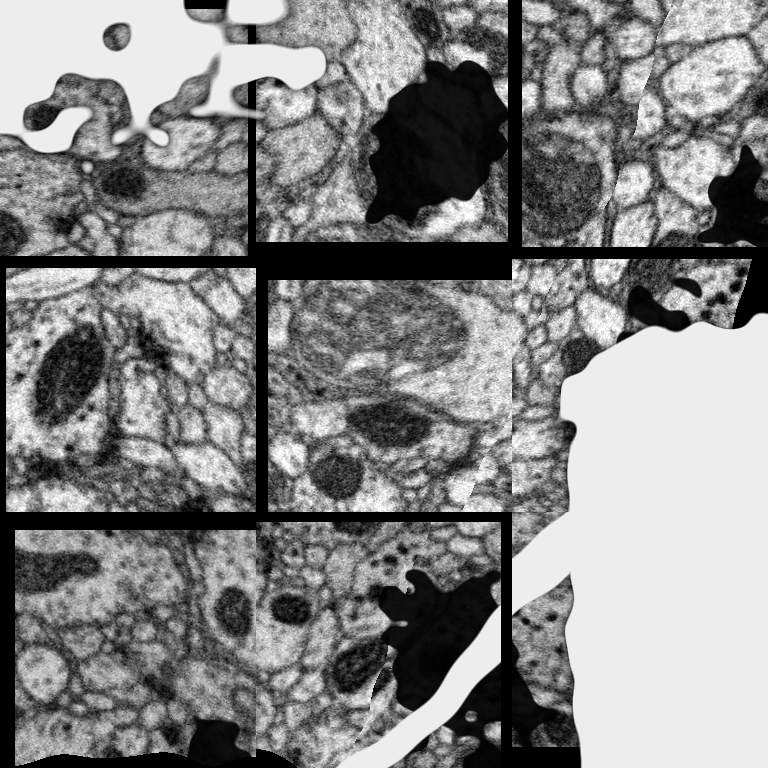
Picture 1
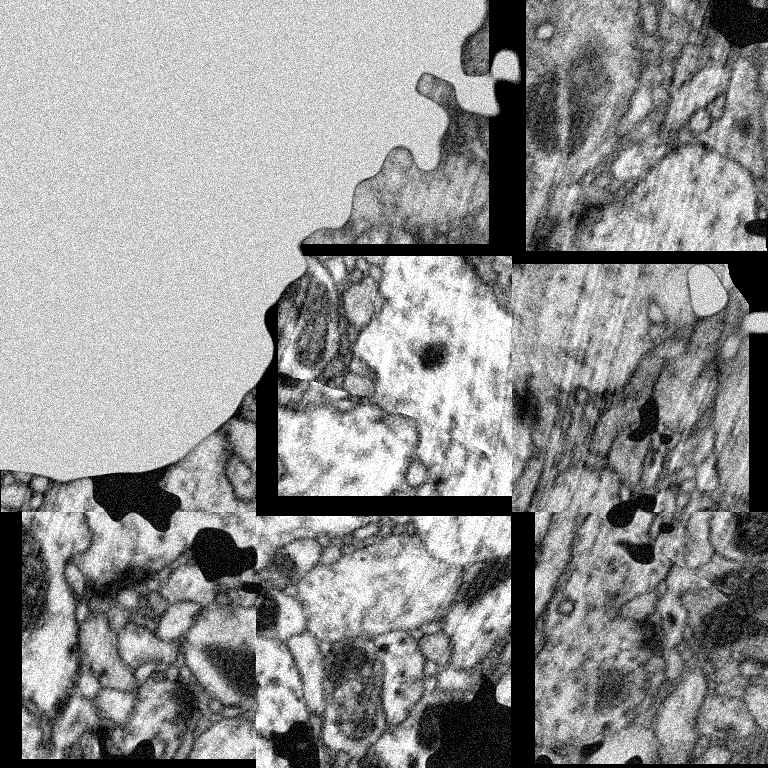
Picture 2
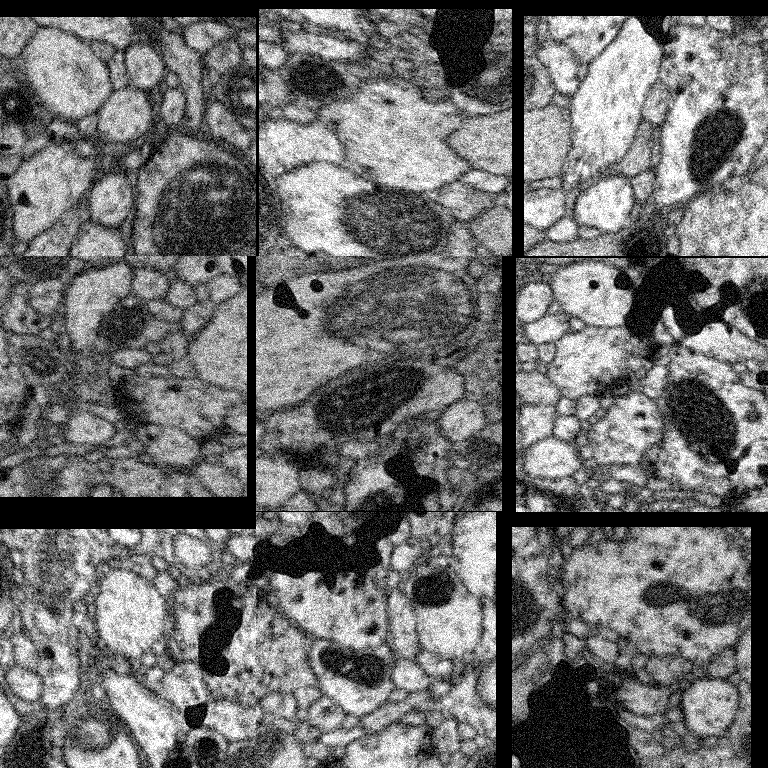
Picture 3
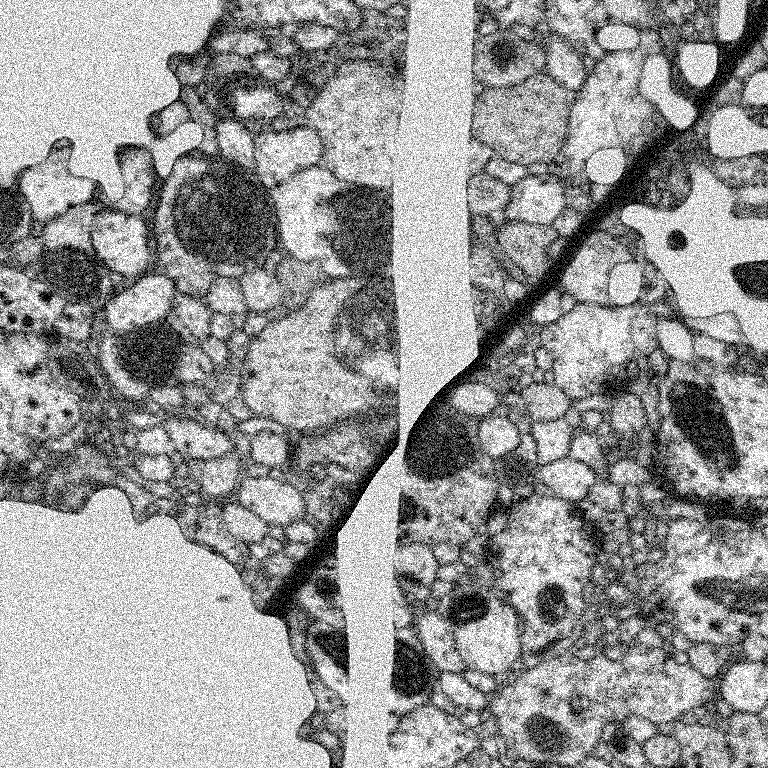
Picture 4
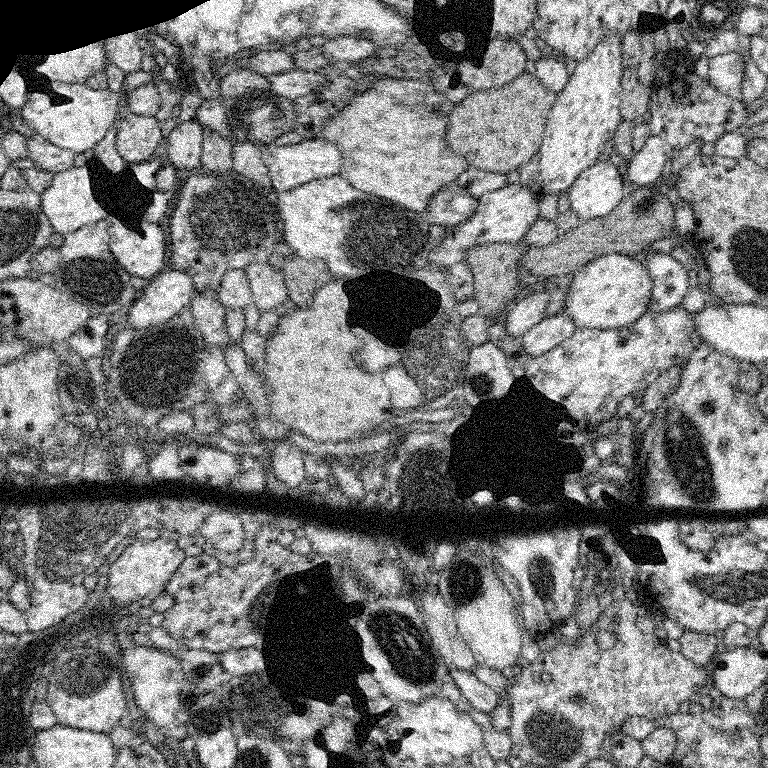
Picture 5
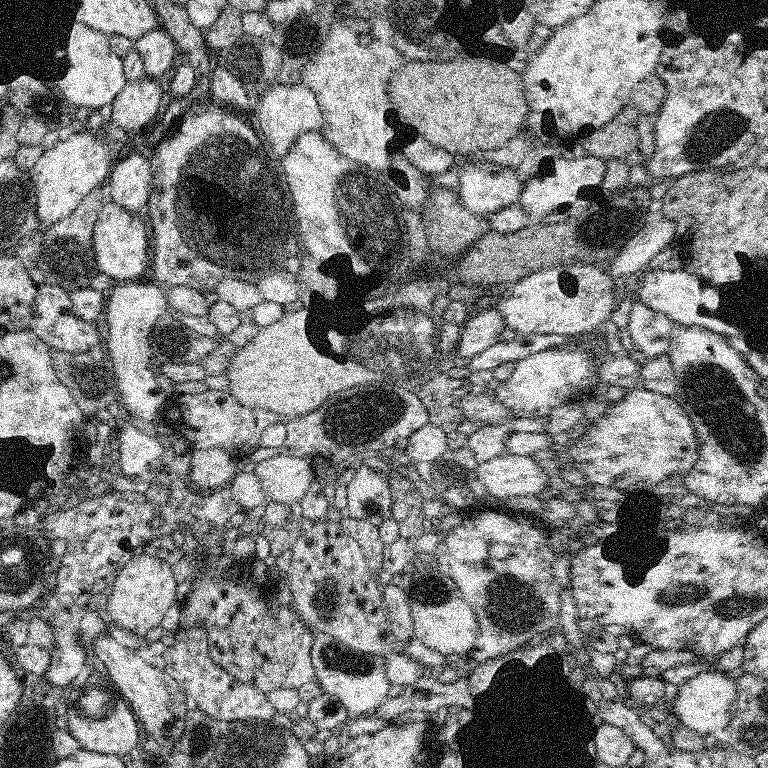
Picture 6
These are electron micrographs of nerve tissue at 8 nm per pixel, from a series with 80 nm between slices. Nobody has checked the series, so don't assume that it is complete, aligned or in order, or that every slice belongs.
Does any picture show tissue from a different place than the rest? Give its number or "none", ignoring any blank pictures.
2

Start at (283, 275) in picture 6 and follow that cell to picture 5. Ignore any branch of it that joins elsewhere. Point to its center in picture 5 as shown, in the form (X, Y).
(269, 286)

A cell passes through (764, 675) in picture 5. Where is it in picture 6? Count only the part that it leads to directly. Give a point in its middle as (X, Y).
(707, 702)

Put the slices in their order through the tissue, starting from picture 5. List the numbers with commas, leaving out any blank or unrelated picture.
5, 4, 1, 3, 6

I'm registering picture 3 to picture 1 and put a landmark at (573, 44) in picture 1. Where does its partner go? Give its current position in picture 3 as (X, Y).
(187, 68)

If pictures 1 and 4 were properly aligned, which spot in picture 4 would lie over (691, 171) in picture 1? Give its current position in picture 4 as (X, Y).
(59, 184)

